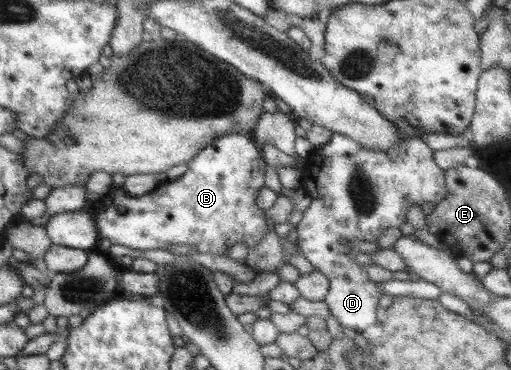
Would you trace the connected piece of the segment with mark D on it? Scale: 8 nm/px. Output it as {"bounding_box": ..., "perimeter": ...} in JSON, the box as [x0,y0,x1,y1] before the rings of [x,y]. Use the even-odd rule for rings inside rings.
{"bounding_box":[295,132,445,332],"perimeter":[[[332,132],[325,144],[316,146],[314,154],[304,159],[303,173],[314,182],[313,192],[316,192],[316,197],[310,197],[308,209],[302,212],[302,218],[295,225],[298,236],[295,243],[302,255],[312,264],[312,268],[328,278],[328,291],[323,301],[342,328],[350,328],[354,332],[368,332],[368,328],[376,322],[378,299],[384,294],[380,283],[370,281],[366,277],[364,267],[356,264],[356,251],[349,246],[349,242],[364,239],[374,243],[375,237],[386,228],[399,229],[401,223],[406,222],[408,206],[429,201],[435,205],[444,198],[445,177],[443,171],[432,161],[433,152],[421,138],[404,133],[400,133],[400,142],[396,148],[382,152],[368,150],[356,140]]]}

